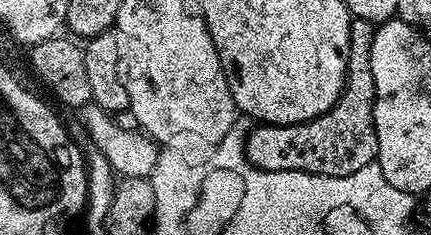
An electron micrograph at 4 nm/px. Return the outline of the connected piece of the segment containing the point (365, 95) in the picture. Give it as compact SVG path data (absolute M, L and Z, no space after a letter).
M361 17L352 18L350 27L350 51L348 52L348 66L344 76L344 89L340 98L322 115L312 121L303 121L297 125L265 125L255 126L253 133L249 132L244 139L244 153L253 169L266 171L302 171L323 177L345 177L354 171L362 171L362 167L373 164L378 151L378 135L374 127L374 71L370 71L370 47L374 43L377 26Z

